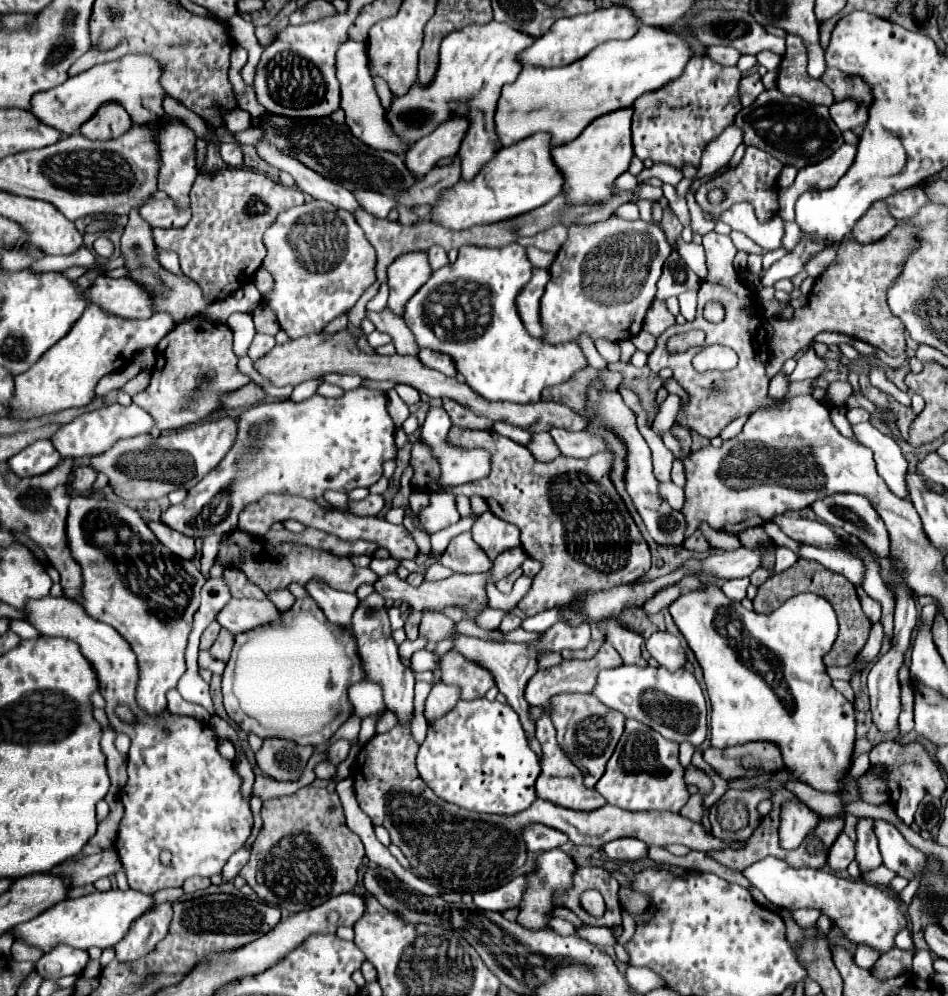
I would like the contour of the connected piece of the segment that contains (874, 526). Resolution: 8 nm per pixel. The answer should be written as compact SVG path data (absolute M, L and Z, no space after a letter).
M830 494L830 496L816 500L810 508L828 526L842 526L848 534L862 540L868 548L872 548L872 552L876 552L876 556L880 556L880 558L888 556L888 532L884 528L884 522L880 520L880 516L876 516L876 510L870 506L870 502L864 496L860 496L860 494Z

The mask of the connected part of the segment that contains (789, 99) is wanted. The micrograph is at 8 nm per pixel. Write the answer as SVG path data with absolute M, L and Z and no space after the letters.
M776 88L764 90L754 104L742 108L734 118L734 126L742 130L746 146L756 146L798 170L822 162L844 144L842 132L832 122L826 106L814 106L796 96L784 96Z

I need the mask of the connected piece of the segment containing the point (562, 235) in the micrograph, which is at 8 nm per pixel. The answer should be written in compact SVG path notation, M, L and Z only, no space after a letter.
M558 224L558 226L550 228L550 230L544 230L544 232L536 234L536 236L520 238L520 240L516 240L516 242L518 242L520 246L524 246L524 248L526 248L526 246L536 246L536 248L540 248L540 250L544 250L544 252L552 252L552 254L556 254L558 248L564 244L566 236L568 236L566 226Z

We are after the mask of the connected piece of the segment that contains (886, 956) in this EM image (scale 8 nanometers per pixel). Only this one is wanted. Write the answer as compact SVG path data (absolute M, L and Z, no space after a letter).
M892 948L888 952L884 952L878 962L872 968L874 976L880 976L882 980L892 978L892 976L900 976L912 970L912 952L910 950L900 950L900 948Z

